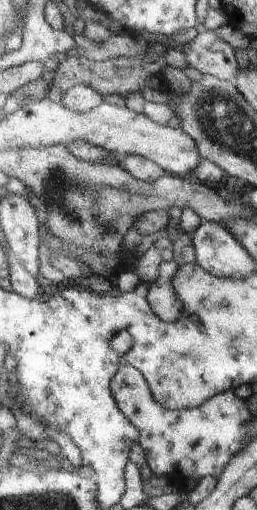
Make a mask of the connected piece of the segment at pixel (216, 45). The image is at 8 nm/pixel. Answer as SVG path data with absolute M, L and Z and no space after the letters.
M213 31L199 34L188 44L185 54L190 66L199 69L204 75L213 74L235 82L241 70L235 48L229 42L217 38Z

